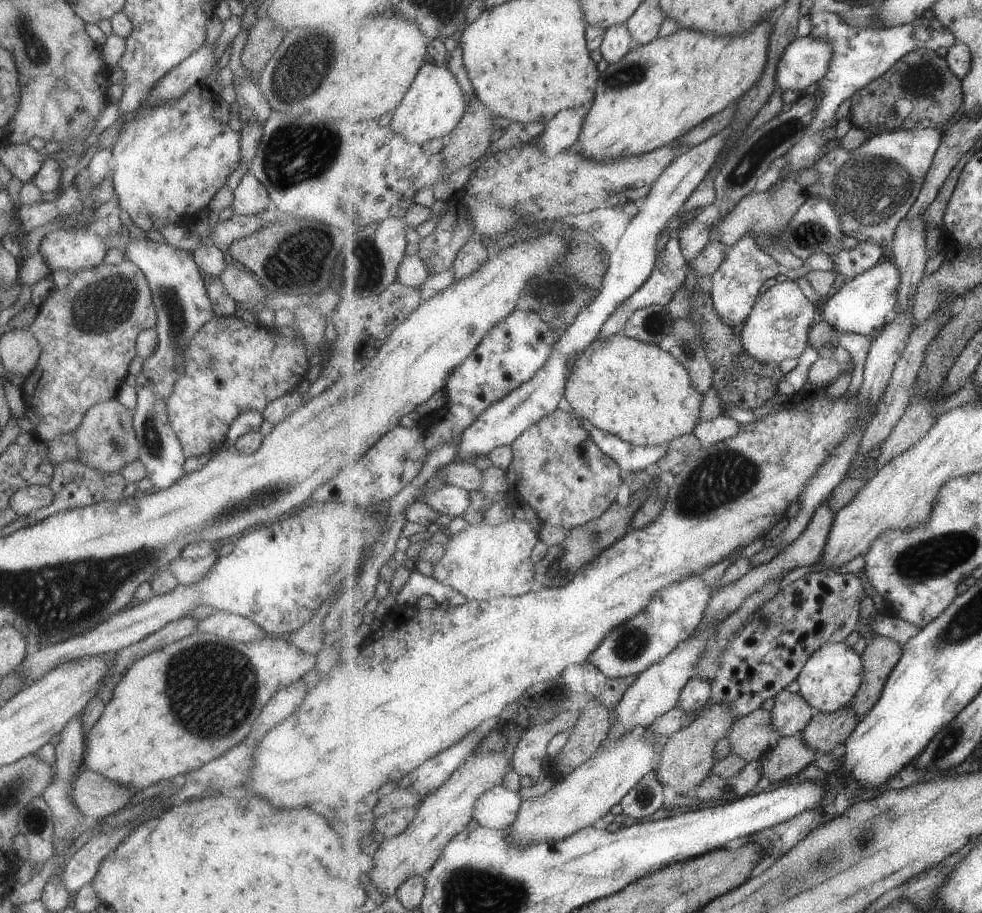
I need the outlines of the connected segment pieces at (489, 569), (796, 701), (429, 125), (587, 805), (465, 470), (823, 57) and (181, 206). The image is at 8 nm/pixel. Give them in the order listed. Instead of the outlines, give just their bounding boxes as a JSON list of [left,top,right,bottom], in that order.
[[432,514,539,601],[772,691,817,737],[387,61,469,145],[511,726,660,850],[436,461,483,492],[777,36,833,95],[110,84,240,232]]

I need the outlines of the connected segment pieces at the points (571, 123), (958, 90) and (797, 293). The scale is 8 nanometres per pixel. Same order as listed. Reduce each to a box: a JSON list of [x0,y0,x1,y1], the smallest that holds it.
[[535,108,586,158],[850,49,964,136],[741,279,817,364]]

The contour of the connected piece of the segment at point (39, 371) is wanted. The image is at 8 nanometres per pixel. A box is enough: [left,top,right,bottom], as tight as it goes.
[21,259,156,442]

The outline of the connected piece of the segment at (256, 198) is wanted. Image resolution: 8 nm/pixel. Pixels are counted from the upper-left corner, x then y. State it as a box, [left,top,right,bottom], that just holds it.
[230,172,268,215]

